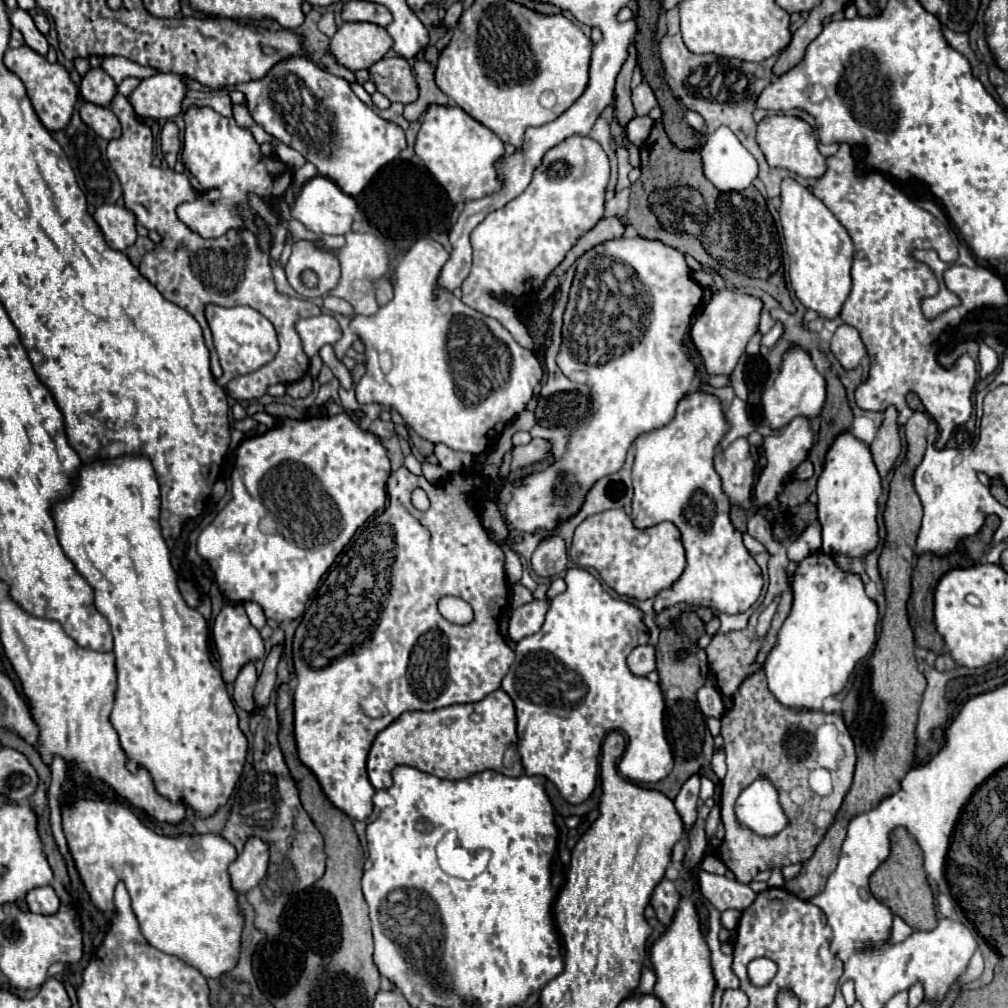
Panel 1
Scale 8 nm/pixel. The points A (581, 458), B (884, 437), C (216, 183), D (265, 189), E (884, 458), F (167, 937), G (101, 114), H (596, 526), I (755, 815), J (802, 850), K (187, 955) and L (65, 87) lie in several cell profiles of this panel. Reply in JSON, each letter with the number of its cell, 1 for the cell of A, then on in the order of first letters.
{"A":1,"B":2,"C":3,"D":3,"E":2,"F":4,"G":5,"H":6,"I":7,"J":8,"K":4,"L":9}

